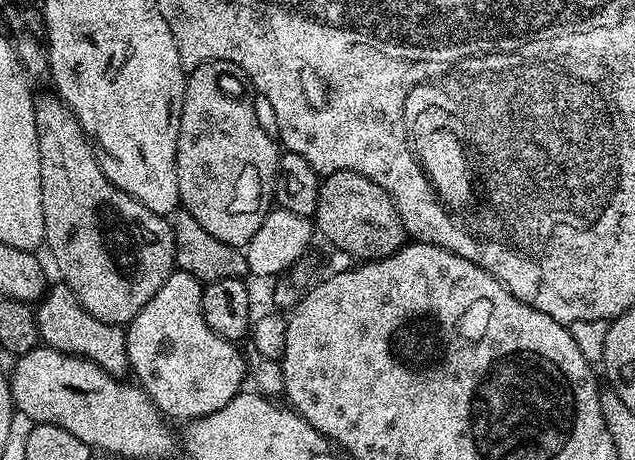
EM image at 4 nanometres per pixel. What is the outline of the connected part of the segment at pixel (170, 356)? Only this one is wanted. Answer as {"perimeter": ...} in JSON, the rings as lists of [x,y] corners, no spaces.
{"perimeter":[[[175,270],[170,273],[164,286],[160,286],[160,290],[156,290],[154,297],[142,307],[140,314],[125,325],[126,349],[130,372],[135,376],[133,379],[143,392],[150,395],[150,401],[162,411],[162,415],[174,422],[198,420],[228,406],[228,402],[243,391],[248,380],[243,349],[208,326],[202,313],[202,289],[203,285],[195,276]]]}

